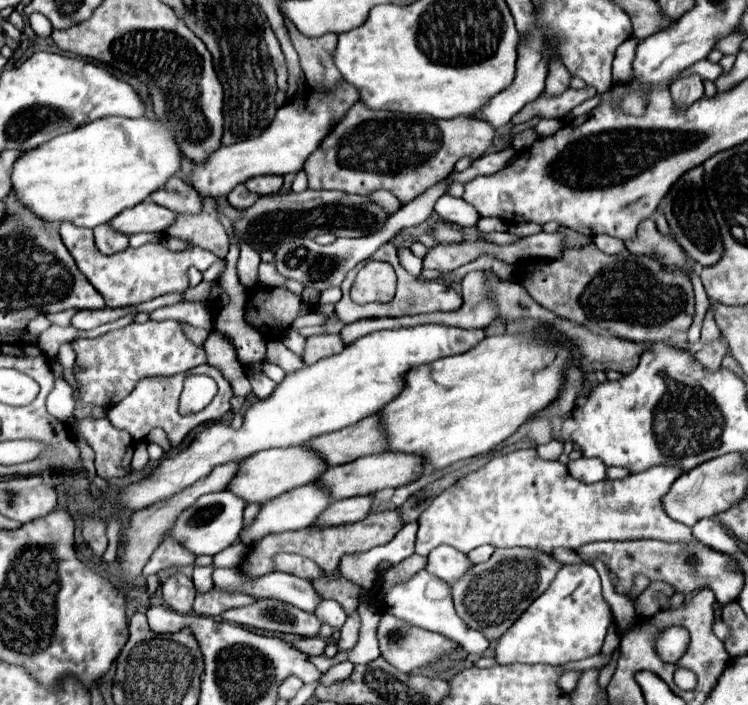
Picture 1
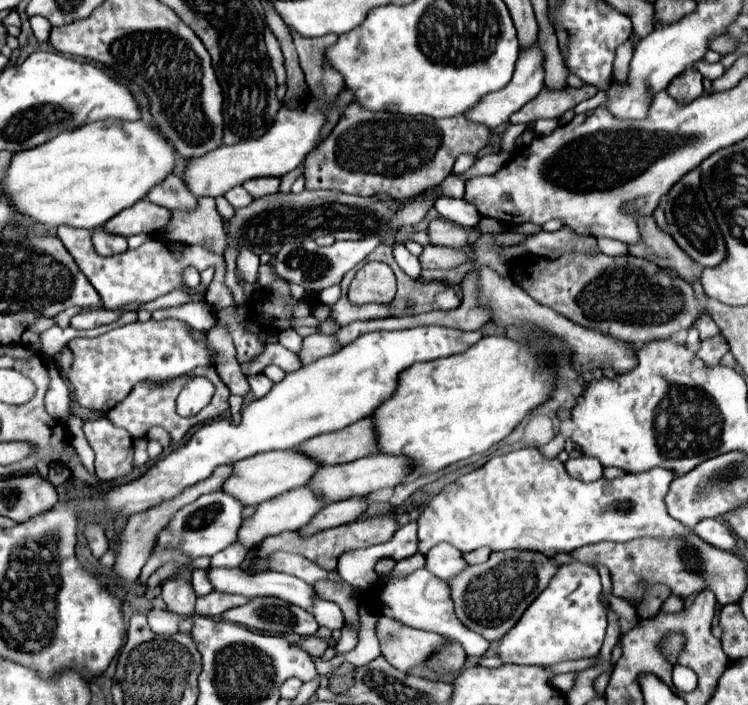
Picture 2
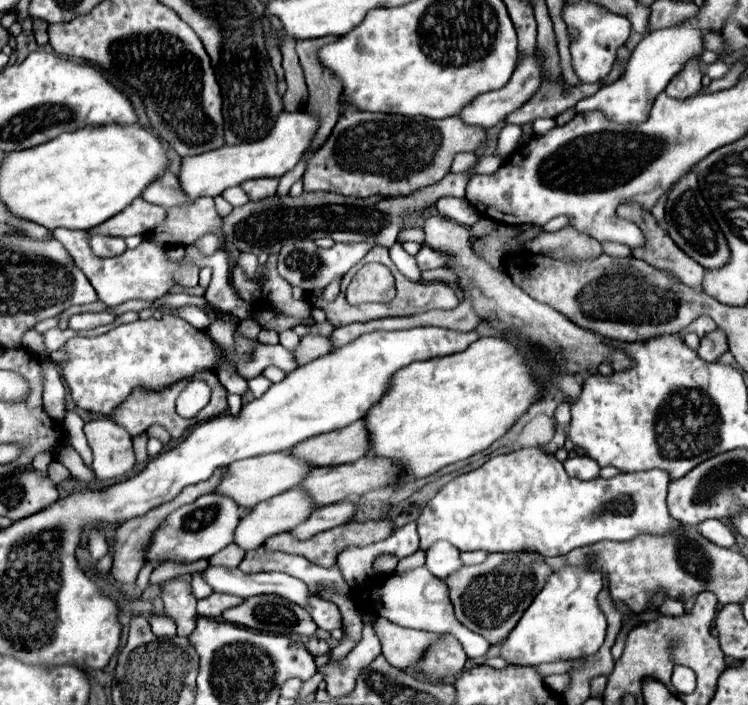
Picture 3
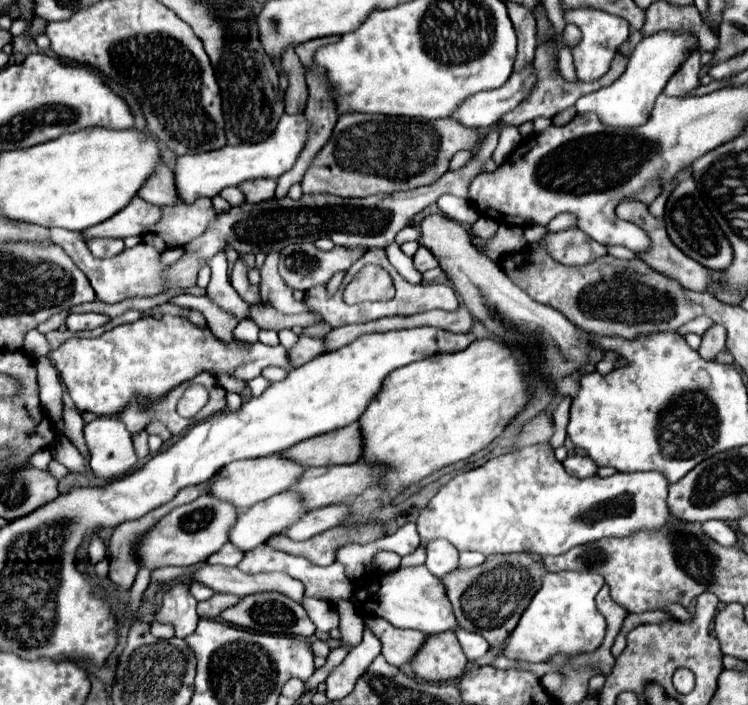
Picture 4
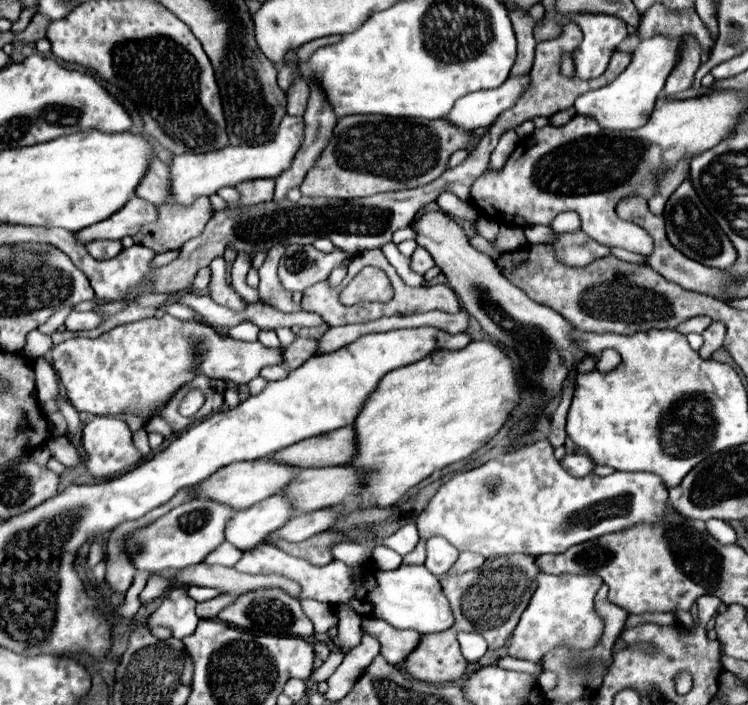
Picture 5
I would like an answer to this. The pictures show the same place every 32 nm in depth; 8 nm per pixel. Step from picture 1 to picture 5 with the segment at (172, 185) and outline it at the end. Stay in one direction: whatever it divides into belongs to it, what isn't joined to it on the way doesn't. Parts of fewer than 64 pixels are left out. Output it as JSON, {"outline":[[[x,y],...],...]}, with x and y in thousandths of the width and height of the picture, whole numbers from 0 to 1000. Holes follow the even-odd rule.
{"outline":[[[203,221],[203,233],[198,235],[198,244],[193,247],[193,255],[182,267],[182,278],[203,287],[203,289],[219,289],[225,281],[225,235]]]}

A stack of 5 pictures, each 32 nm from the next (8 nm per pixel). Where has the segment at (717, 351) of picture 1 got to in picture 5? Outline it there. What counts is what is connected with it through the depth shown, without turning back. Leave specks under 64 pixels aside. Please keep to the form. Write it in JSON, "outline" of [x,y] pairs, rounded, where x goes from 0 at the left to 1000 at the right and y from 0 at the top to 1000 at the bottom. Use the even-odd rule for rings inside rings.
{"outline":[[[952,457],[944,468],[941,468],[941,491],[936,494],[936,505],[940,509],[949,509],[949,502],[957,499],[960,494],[965,494],[965,485],[968,485],[968,474],[971,474],[971,465],[965,457]]]}

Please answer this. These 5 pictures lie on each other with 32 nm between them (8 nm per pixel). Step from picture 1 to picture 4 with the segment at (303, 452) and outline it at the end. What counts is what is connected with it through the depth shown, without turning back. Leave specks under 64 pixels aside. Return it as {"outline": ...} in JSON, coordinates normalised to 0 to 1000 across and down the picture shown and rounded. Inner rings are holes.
{"outline":[[[372,644],[353,647],[345,652],[318,652],[318,655],[305,658],[305,664],[297,664],[294,670],[289,670],[289,678],[281,681],[275,698],[289,704],[291,709],[305,709],[318,723],[332,723],[337,715],[385,695],[404,670],[406,670],[406,664],[401,658],[382,652]]]}

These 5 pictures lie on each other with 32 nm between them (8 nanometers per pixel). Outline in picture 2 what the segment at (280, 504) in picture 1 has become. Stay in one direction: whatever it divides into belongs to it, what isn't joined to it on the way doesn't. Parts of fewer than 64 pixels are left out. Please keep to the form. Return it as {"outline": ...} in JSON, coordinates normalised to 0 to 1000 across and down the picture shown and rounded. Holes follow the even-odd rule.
{"outline":[[[409,689],[385,695],[385,698],[364,706],[364,709],[345,715],[342,726],[334,735],[324,738],[321,755],[318,755],[318,769],[326,772],[326,777],[337,780],[337,777],[342,777],[342,772],[348,772],[348,766],[353,766],[358,760],[366,760],[366,757],[374,757],[374,755],[382,755],[382,752],[396,752],[396,749],[406,746],[430,718],[433,718],[433,712],[425,709],[420,704],[420,698]]]}

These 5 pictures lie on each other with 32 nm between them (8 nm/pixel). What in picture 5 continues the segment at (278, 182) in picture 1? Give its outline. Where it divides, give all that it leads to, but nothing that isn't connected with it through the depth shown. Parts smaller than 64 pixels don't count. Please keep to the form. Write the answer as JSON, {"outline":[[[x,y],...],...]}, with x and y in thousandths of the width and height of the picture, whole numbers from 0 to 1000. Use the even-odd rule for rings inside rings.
{"outline":[[[348,252],[348,255],[329,255],[326,261],[318,261],[321,284],[310,292],[337,292],[364,284],[366,278],[366,255],[364,252]]]}

